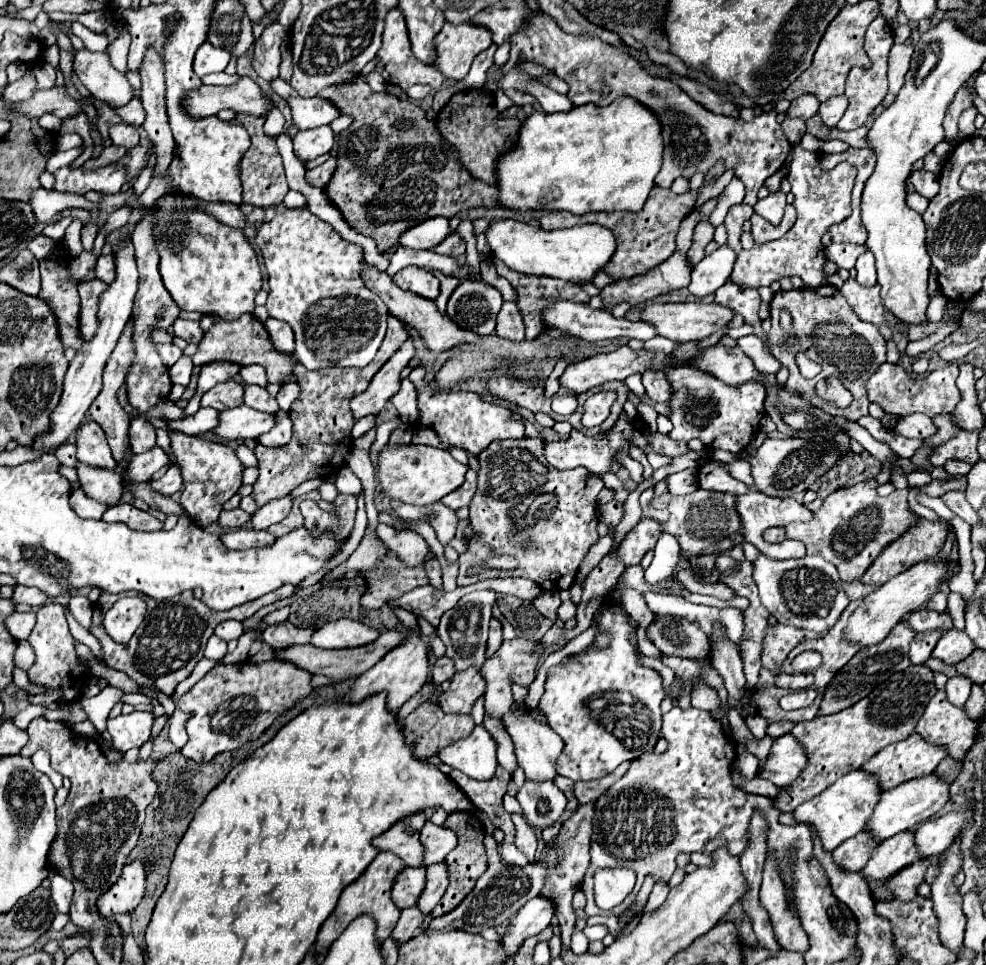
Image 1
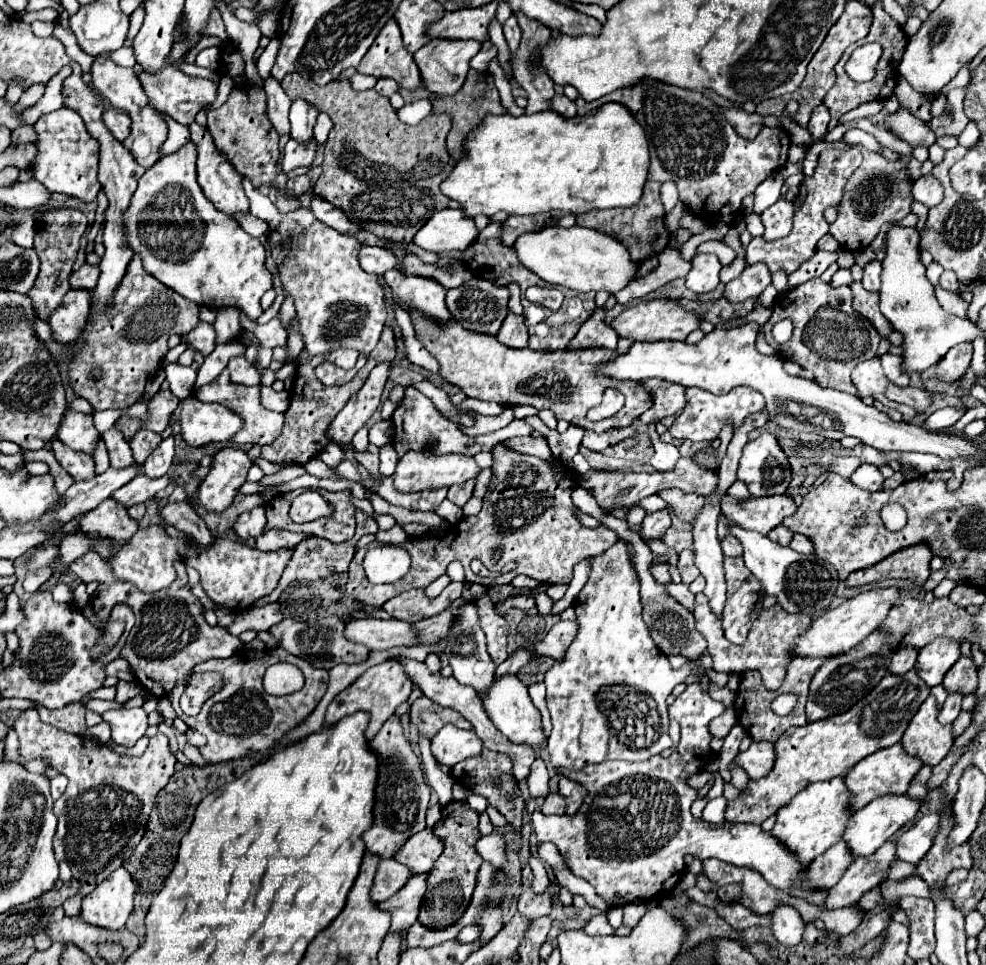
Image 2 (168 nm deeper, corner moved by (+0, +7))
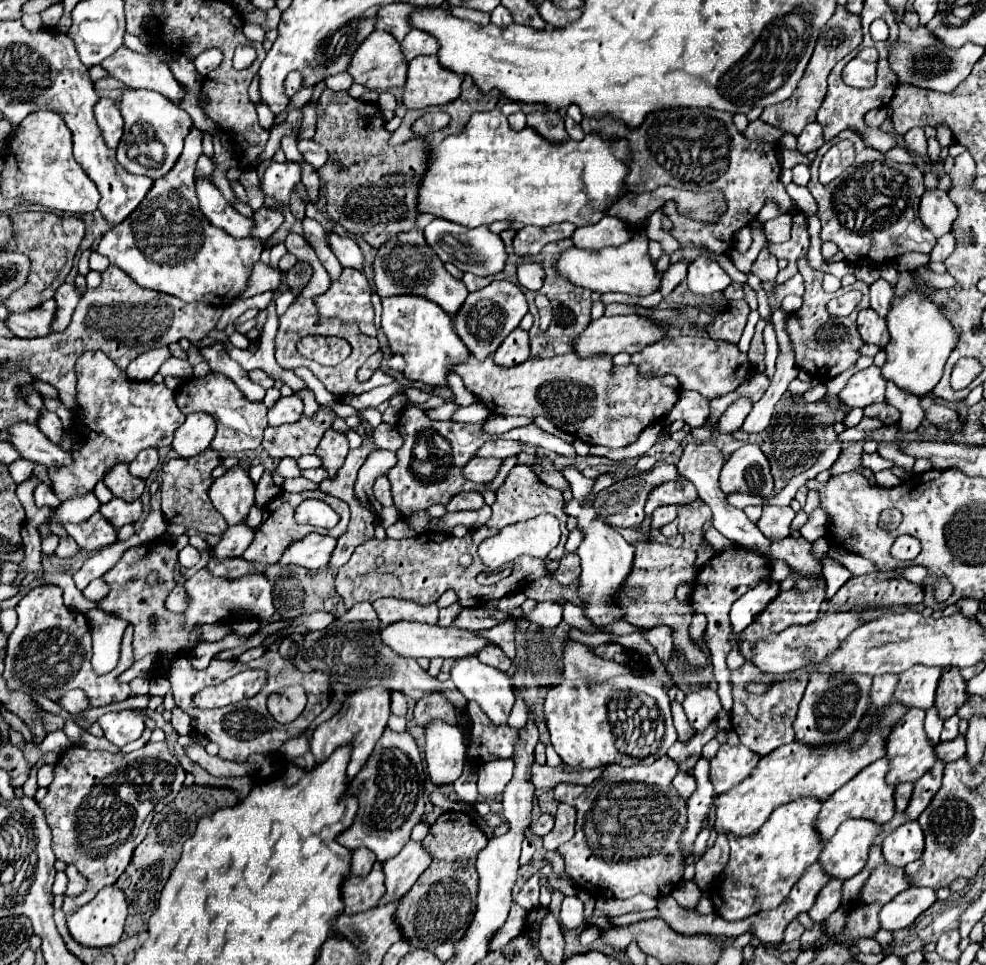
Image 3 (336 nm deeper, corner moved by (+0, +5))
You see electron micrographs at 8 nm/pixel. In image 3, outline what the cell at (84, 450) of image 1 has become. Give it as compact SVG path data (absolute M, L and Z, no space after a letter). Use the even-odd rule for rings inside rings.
M45 411L45 415L41 417L41 423L37 425L55 445L61 445L63 443L63 437L65 437L65 429L63 429L63 423L59 419L57 413L53 411Z

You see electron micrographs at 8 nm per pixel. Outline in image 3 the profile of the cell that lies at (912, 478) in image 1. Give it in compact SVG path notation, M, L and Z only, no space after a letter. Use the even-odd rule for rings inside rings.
M843 449L841 455L837 457L837 461L829 467L831 475L841 475L841 473L847 473L847 471L859 471L867 479L873 477L873 471L869 467L861 465L861 455L863 455L861 449L853 449L851 453L849 453L849 449Z

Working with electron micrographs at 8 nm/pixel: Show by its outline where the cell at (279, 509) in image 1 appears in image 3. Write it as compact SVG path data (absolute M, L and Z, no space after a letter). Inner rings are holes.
M243 521L243 523L237 523L237 525L231 525L231 527L223 533L221 541L213 547L213 549L215 549L215 555L217 555L219 559L239 557L239 555L243 555L243 551L251 545L253 537L255 537L255 529L251 529L245 521Z

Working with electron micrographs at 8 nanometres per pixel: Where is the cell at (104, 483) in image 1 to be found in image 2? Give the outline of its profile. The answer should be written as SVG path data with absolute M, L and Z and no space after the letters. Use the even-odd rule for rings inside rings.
M59 439L51 441L51 449L55 453L55 459L59 461L59 465L75 479L75 481L83 481L89 477L95 477L95 465L93 465L93 457L89 453L79 453L69 449L67 445L63 445Z

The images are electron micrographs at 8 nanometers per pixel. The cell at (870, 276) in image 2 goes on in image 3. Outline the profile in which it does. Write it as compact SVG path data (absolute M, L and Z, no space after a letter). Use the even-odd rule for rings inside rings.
M877 279L875 283L869 285L869 301L871 309L875 309L881 317L889 313L889 303L893 297L893 287L885 279Z

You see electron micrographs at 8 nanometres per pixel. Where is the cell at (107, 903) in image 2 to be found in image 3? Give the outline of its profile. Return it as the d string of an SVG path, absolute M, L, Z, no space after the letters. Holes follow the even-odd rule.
M115 885L103 887L87 905L67 917L71 935L85 947L115 945L123 935L127 899Z

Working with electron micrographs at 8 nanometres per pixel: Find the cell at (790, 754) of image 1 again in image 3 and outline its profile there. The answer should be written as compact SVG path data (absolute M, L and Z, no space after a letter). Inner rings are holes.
M745 745L719 747L717 755L711 759L711 781L715 785L715 793L725 793L747 779L757 767L759 759L761 755Z

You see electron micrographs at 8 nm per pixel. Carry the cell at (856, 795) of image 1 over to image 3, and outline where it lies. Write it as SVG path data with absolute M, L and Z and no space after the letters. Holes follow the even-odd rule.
M815 797L797 799L781 805L771 819L757 831L755 839L727 835L730 857L725 871L711 889L711 901L717 915L727 921L739 921L763 909L775 909L799 881L803 871L813 865L827 845L827 839L817 831L817 817L823 801Z

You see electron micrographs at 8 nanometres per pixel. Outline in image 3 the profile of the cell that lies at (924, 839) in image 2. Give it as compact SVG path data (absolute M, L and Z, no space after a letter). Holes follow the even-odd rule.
M907 821L883 841L883 855L889 865L905 867L907 863L921 857L923 847L925 847L925 835L921 825L917 821Z

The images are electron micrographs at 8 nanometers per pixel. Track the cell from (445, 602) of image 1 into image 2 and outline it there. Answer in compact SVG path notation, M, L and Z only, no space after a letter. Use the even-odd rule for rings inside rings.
M449 583L445 591L433 599L427 597L423 589L411 589L407 593L401 593L389 599L383 605L383 609L395 619L415 623L415 621L421 621L425 617L433 617L445 611L451 605L451 601L455 601L457 597L461 597L461 583Z

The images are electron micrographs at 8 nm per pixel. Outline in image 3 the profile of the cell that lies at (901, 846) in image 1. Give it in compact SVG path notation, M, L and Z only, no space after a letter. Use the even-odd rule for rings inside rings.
M833 879L829 881L829 885L825 885L821 889L821 893L817 895L815 905L809 909L809 915L813 921L821 923L825 921L833 911L839 909L841 905L841 891L843 891L843 881L841 879Z

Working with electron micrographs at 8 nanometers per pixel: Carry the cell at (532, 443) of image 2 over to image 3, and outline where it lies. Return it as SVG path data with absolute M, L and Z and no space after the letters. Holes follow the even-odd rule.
M495 439L487 445L481 447L481 451L477 453L479 457L497 457L497 459L505 459L505 457L513 457L517 453L521 453L525 449L525 443L519 441L505 441L505 439Z

